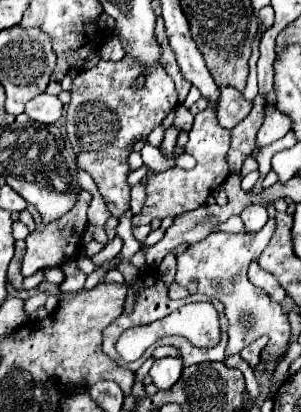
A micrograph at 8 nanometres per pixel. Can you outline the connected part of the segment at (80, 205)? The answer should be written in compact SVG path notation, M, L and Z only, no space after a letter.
M80 190L78 200L72 206L72 210L66 212L64 216L60 216L58 220L54 220L52 224L44 224L44 220L40 220L40 214L36 210L32 212L32 216L36 218L36 228L26 238L26 256L24 256L24 262L22 262L22 276L32 276L36 270L42 270L42 268L62 266L66 260L76 258L80 254L82 234L88 226L86 210L88 210L90 200L92 200L92 194L86 192L86 190Z

